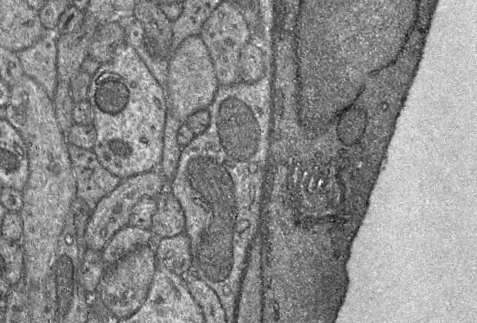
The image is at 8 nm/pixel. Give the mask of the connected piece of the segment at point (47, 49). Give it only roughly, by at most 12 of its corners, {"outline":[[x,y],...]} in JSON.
{"outline":[[46,31],[16,54],[24,74],[53,99],[56,34]]}

